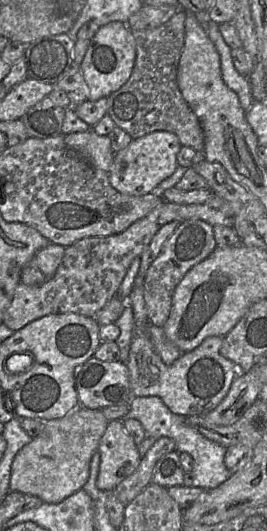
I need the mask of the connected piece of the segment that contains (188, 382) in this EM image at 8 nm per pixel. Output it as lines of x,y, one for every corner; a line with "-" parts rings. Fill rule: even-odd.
134,286
128,296
127,305
132,308
135,321
134,336
130,344
129,357
126,362
133,397
159,397
172,413
180,416
203,417
210,411
214,410
228,394
233,380
240,373
235,364
220,353
223,337
207,337
198,347
192,351
184,353
173,364
166,365
163,363
159,354
155,351
148,336
147,327
149,324
149,318
144,299
144,287

